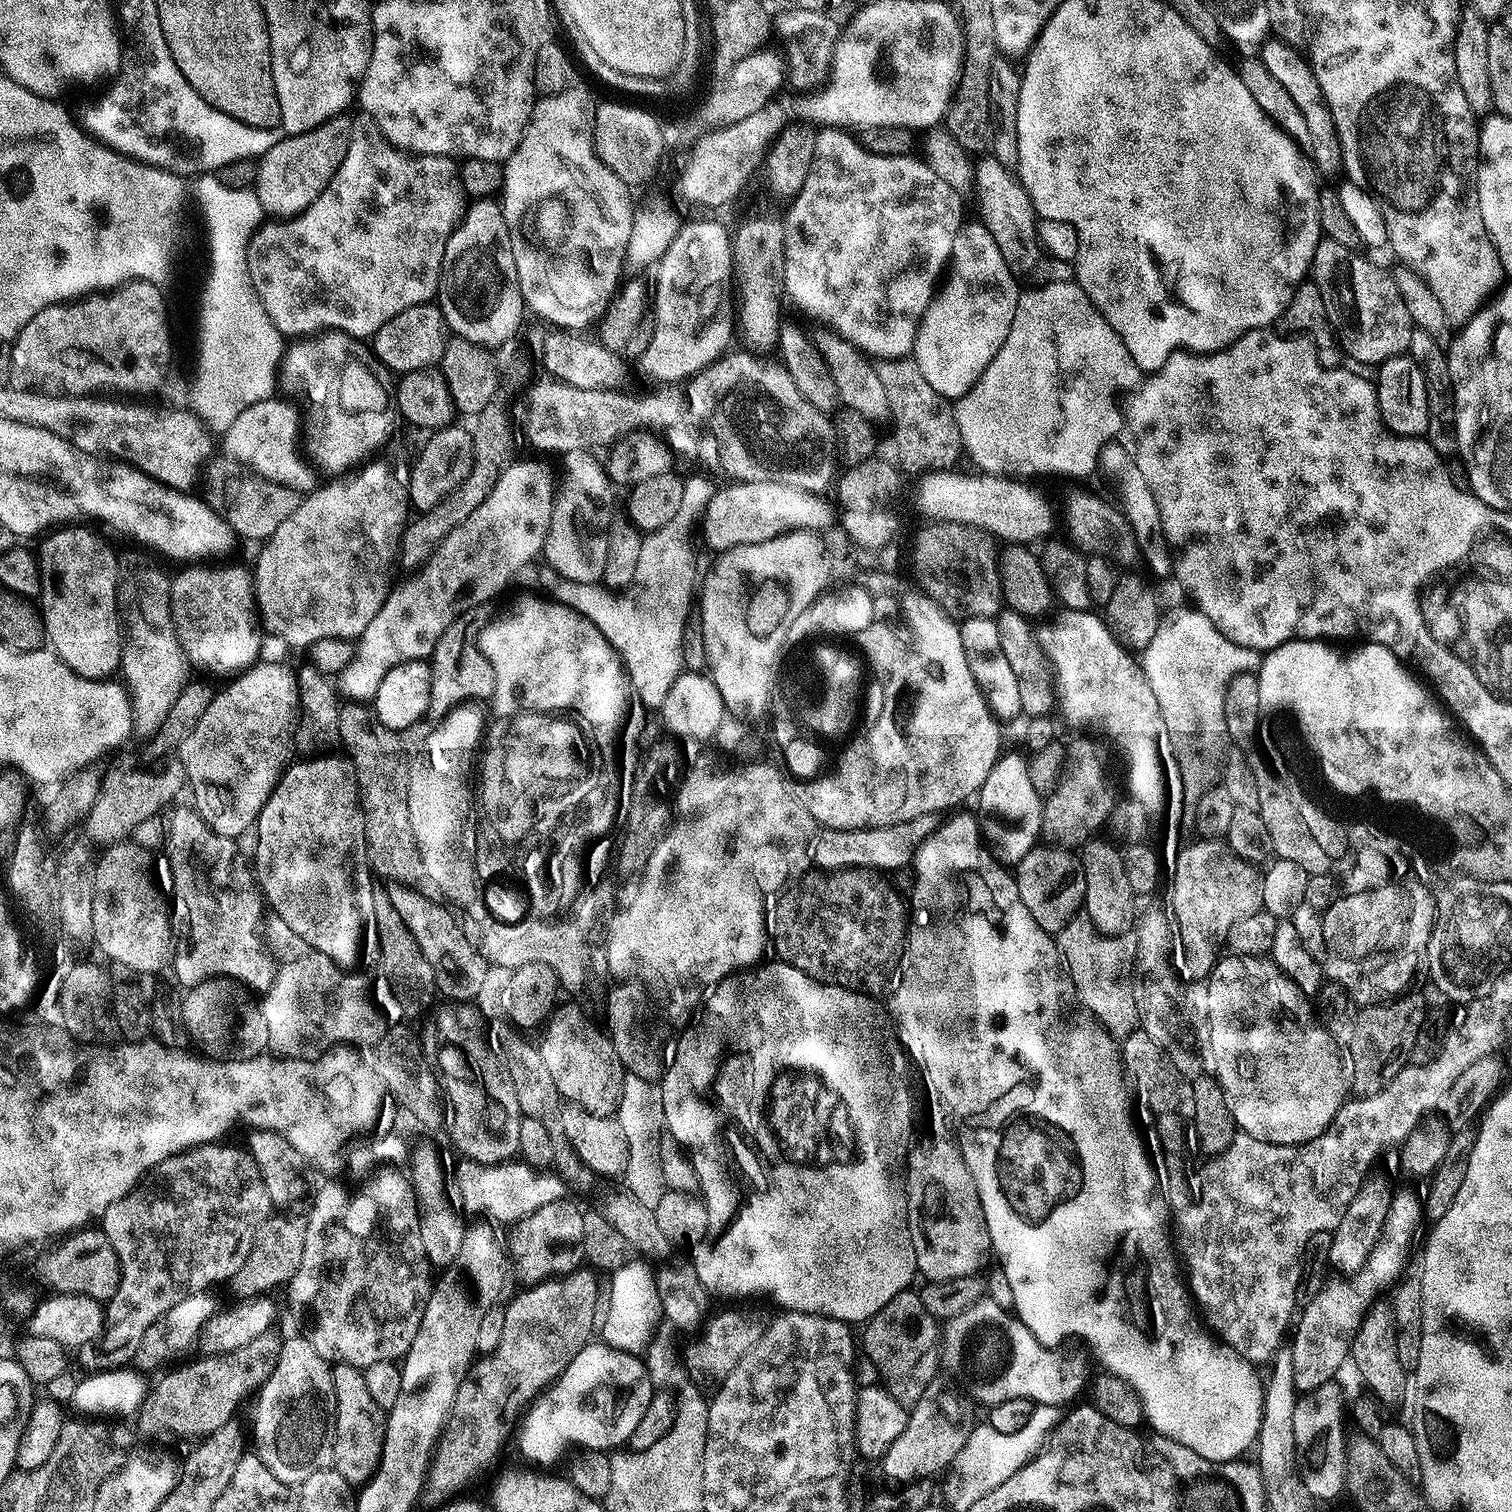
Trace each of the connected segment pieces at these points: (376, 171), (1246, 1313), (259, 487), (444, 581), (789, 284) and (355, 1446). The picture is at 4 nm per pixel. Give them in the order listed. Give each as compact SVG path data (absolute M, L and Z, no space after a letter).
M356 114L352 116L350 146L346 146L346 158L342 158L342 166L338 166L338 170L334 174L334 178L330 178L326 190L322 190L322 194L318 194L318 198L304 212L291 218L276 218L271 222L261 223L256 233L250 238L246 250L246 266L250 270L250 282L262 302L262 306L266 306L266 314L270 314L270 322L274 322L276 329L285 338L304 338L323 330L345 332L347 336L353 338L359 338L359 336L371 338L377 330L386 326L386 322L390 322L390 318L394 318L394 314L402 314L402 310L406 310L410 306L435 301L442 270L442 258L446 254L446 242L465 211L464 187L460 181L457 161L453 157L418 156L401 152L386 139L382 130L378 130L374 118Z
M1382 1089L1378 1094L1345 1100L1328 1129L1305 1144L1271 1144L1237 1131L1226 1150L1205 1159L1201 1166L1200 1194L1198 1190L1198 1198L1179 1213L1180 1221L1174 1224L1174 1240L1186 1269L1186 1283L1195 1303L1202 1309L1205 1325L1253 1364L1267 1363L1281 1347L1280 1339L1284 1331L1286 1336L1297 1311L1300 1264L1302 1268L1308 1239L1319 1232L1332 1233L1338 1222L1342 1222L1342 1214L1346 1214L1346 1206L1350 1206L1364 1182L1368 1166L1377 1161L1372 1152L1364 1152L1364 1148L1372 1144L1372 1136L1384 1136L1380 1144L1391 1149L1404 1143L1409 1135L1409 1122L1399 1124L1385 1106L1390 1099L1390 1093Z
M216 454L203 465L202 499L211 506L230 526L241 541L257 540L263 542L278 530L279 524L294 510L302 499L301 493L290 490L278 482L270 482L266 478L253 474L244 465L227 454Z
M520 460L509 464L508 469L498 478L494 490L486 494L486 502L462 522L462 526L454 526L446 538L432 552L432 555L411 573L409 580L389 591L386 602L382 602L382 610L374 614L370 626L362 630L355 641L353 657L338 673L338 692L341 697L352 702L372 702L378 694L378 686L382 686L382 678L394 670L402 662L411 660L428 660L433 650L438 646L438 638L456 620L461 619L471 608L484 604L495 598L504 586L535 556L539 557L544 551L544 539L552 516L552 501L554 499L554 480L548 477L548 472L540 464L532 460Z
M831 126L816 132L814 142L814 162L810 162L810 174L802 182L802 190L793 196L787 205L788 216L784 221L784 290L787 299L792 299L802 311L816 320L821 320L825 329L831 330L843 340L849 340L855 348L874 358L899 359L911 353L916 330L922 314L936 295L938 281L947 269L954 250L954 238L960 225L965 223L964 208L960 205L961 193L955 192L923 159L915 160L915 155L883 156L870 154L861 147L859 141L847 131Z
M336 1364L331 1369L336 1414L332 1430L332 1468L346 1482L353 1486L363 1486L376 1473L376 1467L384 1445L385 1409L370 1398L370 1390L366 1390L364 1373L349 1364Z

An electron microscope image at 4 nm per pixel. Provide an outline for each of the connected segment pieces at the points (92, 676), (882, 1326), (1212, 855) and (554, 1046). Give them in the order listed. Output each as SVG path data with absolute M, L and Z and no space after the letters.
M60 526L39 541L38 559L42 586L38 597L40 615L44 617L44 635L51 651L70 670L87 680L106 680L120 667L122 625L116 608L121 565L116 565L116 552L88 526Z
M915 1291L899 1292L878 1314L874 1314L863 1325L864 1356L872 1363L877 1372L879 1383L888 1392L894 1402L903 1408L911 1409L913 1404L922 1398L928 1385L933 1383L932 1374L938 1368L938 1356L934 1354L936 1340L938 1344L938 1322L930 1314L924 1312L920 1297Z
M1197 839L1195 843L1189 848L1188 845L1181 847L1176 855L1170 912L1174 917L1179 947L1180 944L1184 947L1185 958L1208 970L1220 959L1230 926L1263 909L1260 889L1262 872L1255 863L1234 854L1223 839Z
M561 1003L543 1025L544 1037L538 1040L542 1062L546 1062L546 1070L554 1077L554 1086L567 1103L576 1104L590 1114L613 1115L620 1105L626 1075L622 1062L614 1054L607 1035L588 1021L585 1009L579 1003L568 1003L572 1004Z

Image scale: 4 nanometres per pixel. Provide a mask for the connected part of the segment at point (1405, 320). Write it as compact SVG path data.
M1322 238L1314 250L1310 269L1311 283L1324 288L1322 302L1328 300L1326 314L1332 312L1328 320L1336 320L1332 325L1341 353L1360 364L1385 364L1390 358L1407 353L1414 327L1406 302L1398 294L1398 286L1387 271L1371 264L1359 251L1343 248L1338 242Z

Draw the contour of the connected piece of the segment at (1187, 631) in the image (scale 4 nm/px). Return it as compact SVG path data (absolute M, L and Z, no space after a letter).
M1187 606L1188 608L1172 608L1163 613L1158 622L1158 630L1154 630L1154 638L1150 638L1150 646L1146 646L1142 650L1142 667L1146 678L1150 682L1150 690L1154 690L1154 698L1158 698L1158 710L1162 710L1162 722L1166 722L1166 734L1170 734L1170 742L1172 749L1176 755L1178 762L1178 770L1182 778L1182 786L1184 787L1185 805L1191 806L1198 802L1198 798L1202 798L1202 794L1206 794L1206 790L1210 790L1222 776L1222 765L1226 759L1226 741L1228 740L1228 727L1224 721L1224 695L1228 689L1228 683L1236 676L1241 676L1244 672L1255 673L1261 664L1261 653L1254 648L1243 648L1234 642L1230 642L1230 638L1226 638L1214 626L1214 622L1210 622L1210 618L1206 618L1206 614L1202 614L1195 606Z

